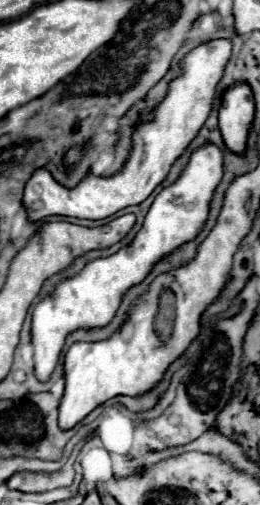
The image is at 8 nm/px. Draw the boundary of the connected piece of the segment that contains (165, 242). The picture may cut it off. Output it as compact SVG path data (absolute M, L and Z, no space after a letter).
M213 144L195 150L179 180L159 192L145 216L143 228L127 248L121 248L109 258L89 262L81 274L61 282L51 296L35 306L31 338L35 348L35 376L39 378L39 382L47 382L51 378L53 370L59 364L65 338L71 332L107 326L117 314L127 290L143 282L151 274L155 264L165 260L165 256L173 254L179 246L187 244L203 230L209 218L209 206L215 188L219 186L221 178L223 152Z

